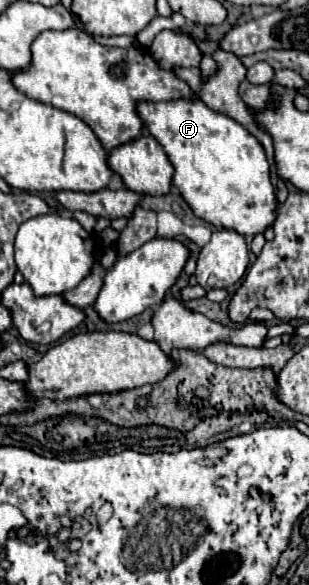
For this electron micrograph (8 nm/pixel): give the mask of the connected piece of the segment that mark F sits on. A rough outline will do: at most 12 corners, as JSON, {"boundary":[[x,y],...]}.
{"boundary":[[192,100],[140,102],[172,184],[216,228],[278,218],[262,144]]}

